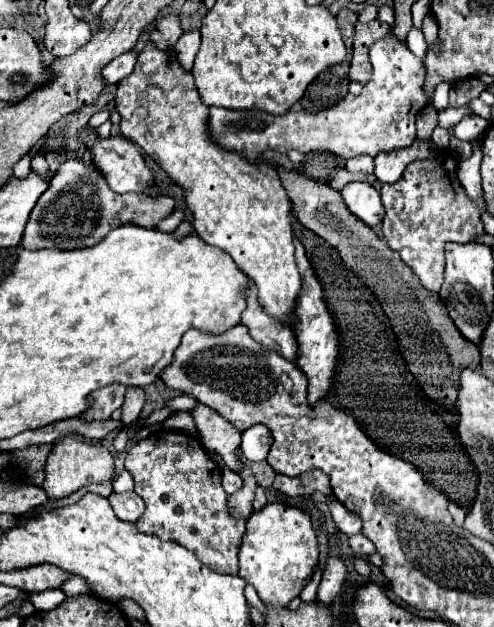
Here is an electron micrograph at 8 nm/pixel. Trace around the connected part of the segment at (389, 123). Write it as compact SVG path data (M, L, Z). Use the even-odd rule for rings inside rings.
M393 21L389 23L389 37L391 41L375 41L369 47L373 75L359 95L349 93L343 101L319 113L289 111L283 117L265 111L227 111L223 107L211 107L211 137L219 147L245 151L247 157L257 157L265 149L279 153L299 149L301 153L331 151L343 159L351 159L363 153L375 157L381 151L411 147L415 141L415 117L427 105L423 95L425 67L403 41L393 37Z

